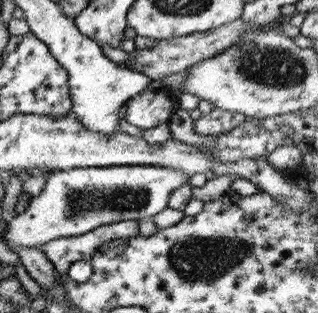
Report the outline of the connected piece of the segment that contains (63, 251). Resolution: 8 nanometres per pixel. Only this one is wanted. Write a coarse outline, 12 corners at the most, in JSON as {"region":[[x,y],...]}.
{"region":[[136,220],[103,224],[55,238],[38,249],[56,274],[90,260],[105,242],[138,234]]}

